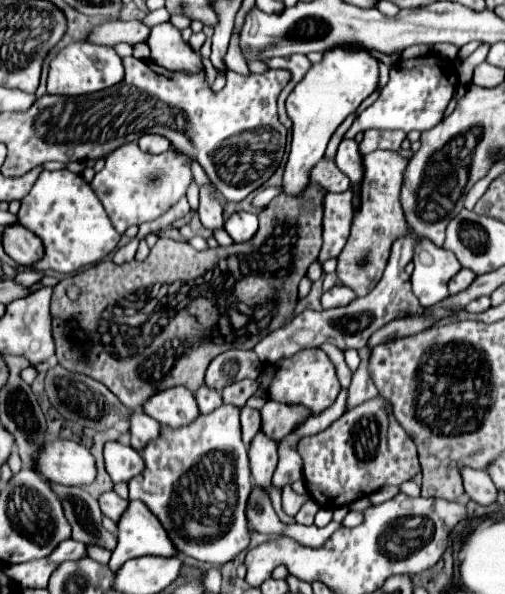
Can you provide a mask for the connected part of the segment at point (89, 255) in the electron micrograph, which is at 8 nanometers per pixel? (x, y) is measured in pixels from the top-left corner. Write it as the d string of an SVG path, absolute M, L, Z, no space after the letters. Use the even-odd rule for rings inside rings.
M43 171L39 175L37 183L33 185L33 189L29 191L29 195L21 199L21 209L19 209L17 217L23 227L27 227L29 231L39 235L39 239L43 241L43 247L45 247L43 259L39 263L31 265L31 269L37 269L37 271L45 271L45 269L59 269L59 273L79 271L79 269L83 269L91 263L99 263L103 257L107 257L121 239L121 235L115 231L115 227L111 227L111 221L109 221L103 205L99 203L99 197L91 189L91 185L85 183L85 179L81 175L71 173L71 171Z

